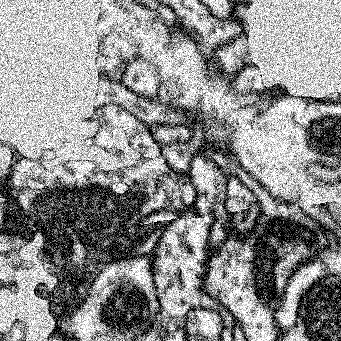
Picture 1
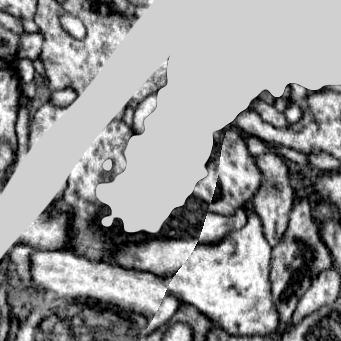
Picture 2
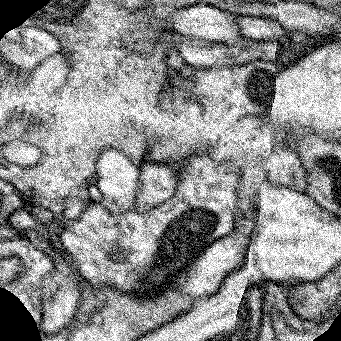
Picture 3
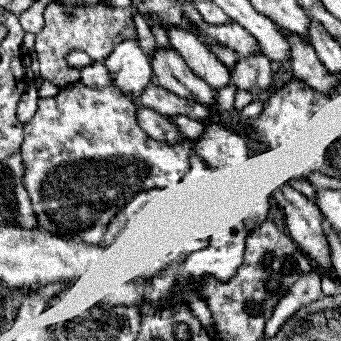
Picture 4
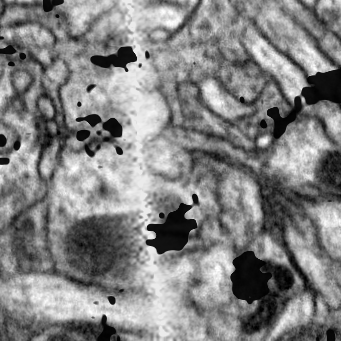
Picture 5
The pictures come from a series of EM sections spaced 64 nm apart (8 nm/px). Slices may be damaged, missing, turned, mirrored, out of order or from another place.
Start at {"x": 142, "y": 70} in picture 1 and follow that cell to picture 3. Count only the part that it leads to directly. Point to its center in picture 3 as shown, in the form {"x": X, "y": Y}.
{"x": 118, "y": 180}

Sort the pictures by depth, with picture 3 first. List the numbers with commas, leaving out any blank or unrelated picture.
3, 2, 5, 4, 1

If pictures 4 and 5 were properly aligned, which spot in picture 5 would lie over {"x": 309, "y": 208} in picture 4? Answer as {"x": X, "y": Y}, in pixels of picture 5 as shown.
{"x": 306, "y": 223}

